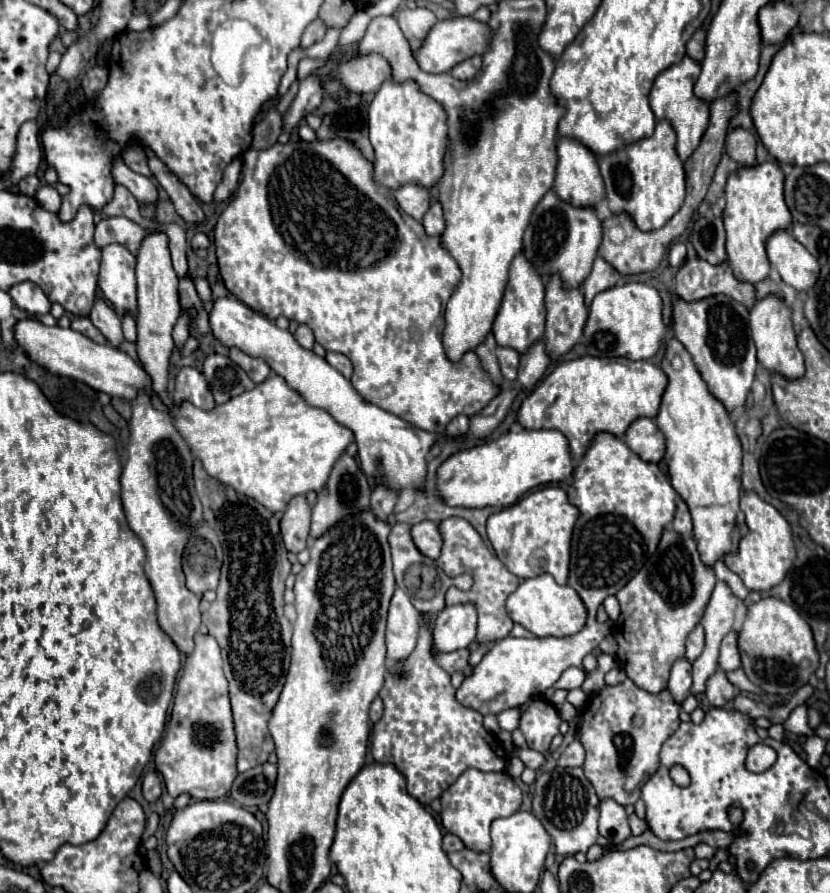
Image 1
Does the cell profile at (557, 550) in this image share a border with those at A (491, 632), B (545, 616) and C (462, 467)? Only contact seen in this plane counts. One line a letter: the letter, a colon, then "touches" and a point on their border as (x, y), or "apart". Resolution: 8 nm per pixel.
A: touches (507, 568)
B: touches (549, 574)
C: touches (530, 491)

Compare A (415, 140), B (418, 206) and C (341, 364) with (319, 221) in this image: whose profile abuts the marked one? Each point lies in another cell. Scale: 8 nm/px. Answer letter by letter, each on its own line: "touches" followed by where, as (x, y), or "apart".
A: touches (376, 182)
B: touches (395, 200)
C: touches (347, 358)

